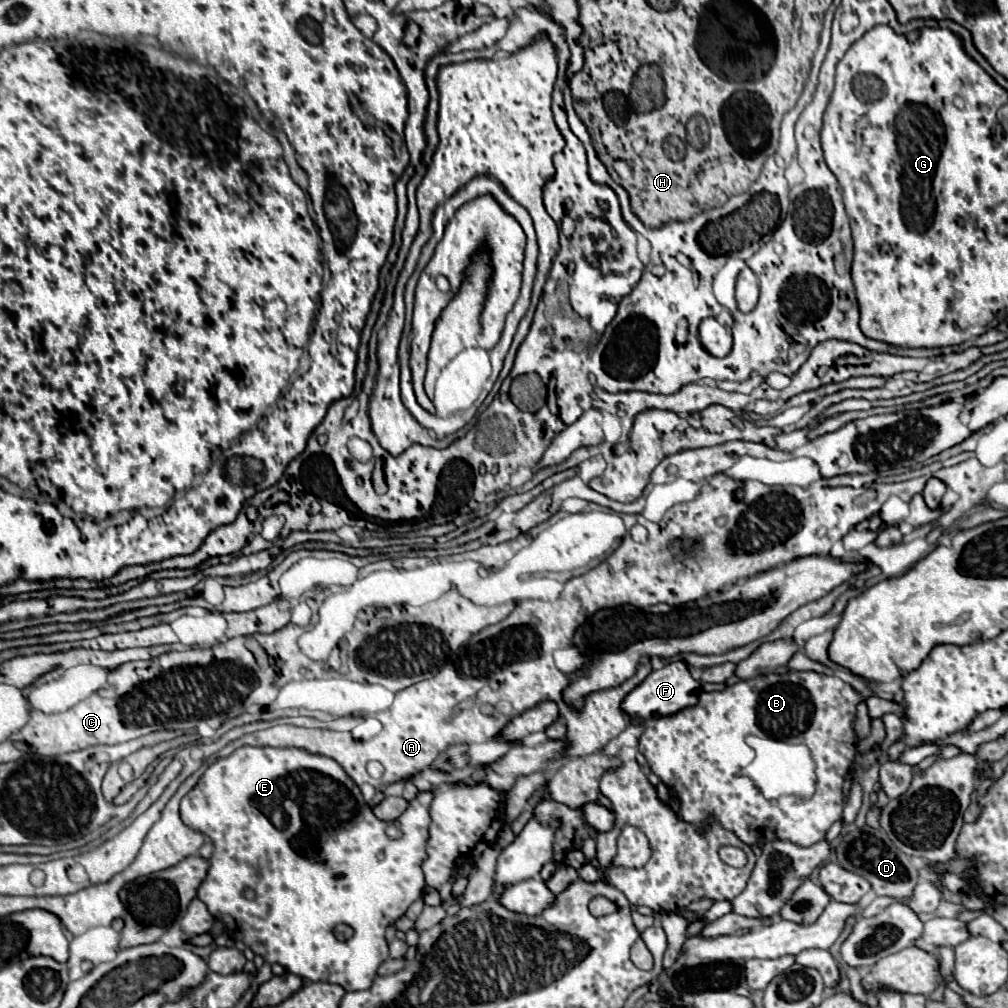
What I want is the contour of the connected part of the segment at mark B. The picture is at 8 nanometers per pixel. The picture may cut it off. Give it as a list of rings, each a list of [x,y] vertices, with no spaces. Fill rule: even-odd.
[[[818,672],[756,676],[720,692],[702,692],[696,706],[684,708],[674,716],[646,720],[642,724],[644,730],[638,740],[638,750],[644,754],[652,774],[656,774],[668,786],[668,790],[676,792],[680,802],[680,816],[694,828],[704,830],[704,820],[712,814],[722,828],[734,832],[748,846],[764,844],[770,840],[788,840],[798,846],[812,846],[824,840],[826,830],[842,816],[842,780],[856,756],[858,738],[852,726],[856,718],[856,706],[870,696],[874,696],[872,688],[858,692],[840,678]],[[748,734],[772,736],[792,744],[806,744],[816,760],[816,794],[804,802],[798,802],[794,798],[766,800],[748,778],[738,776],[742,766],[748,766],[750,762],[750,748],[744,742]]]

